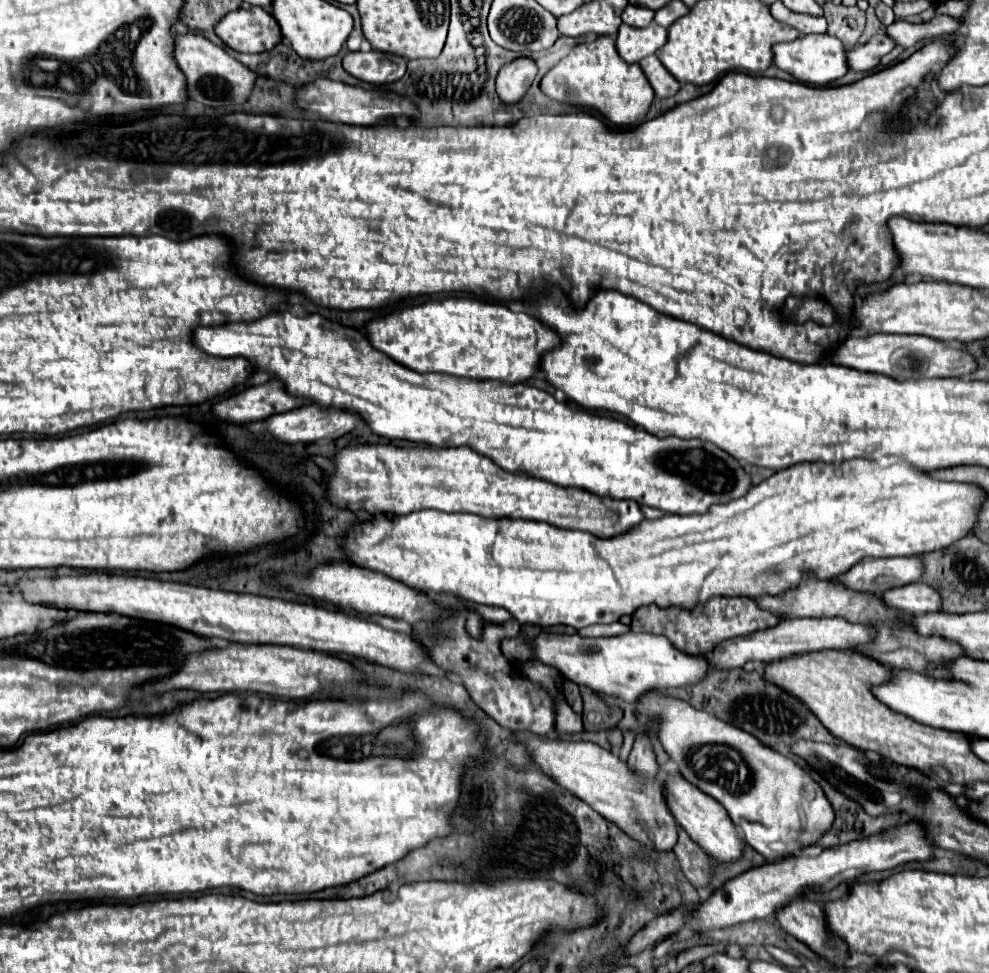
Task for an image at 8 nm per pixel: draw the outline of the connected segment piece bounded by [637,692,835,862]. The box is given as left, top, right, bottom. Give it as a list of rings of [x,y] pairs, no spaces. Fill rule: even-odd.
[[[647,692],[639,700],[637,710],[639,710],[639,716],[637,716],[639,722],[647,728],[653,726],[651,722],[655,716],[661,716],[661,724],[655,724],[655,726],[659,726],[657,736],[659,736],[659,742],[663,744],[665,752],[669,754],[669,758],[679,764],[681,776],[685,780],[689,780],[693,786],[697,786],[701,792],[709,794],[719,804],[723,804],[723,808],[729,812],[733,824],[739,828],[745,842],[751,848],[755,848],[761,856],[765,856],[767,862],[789,856],[799,846],[817,844],[821,840],[821,836],[825,832],[829,832],[829,828],[833,826],[835,810],[833,810],[831,802],[827,800],[823,788],[799,764],[795,764],[791,758],[779,754],[777,750],[765,746],[761,740],[757,740],[749,732],[735,728],[723,720],[717,720],[715,716],[709,716],[703,710],[695,710],[693,706],[689,706],[683,700],[677,700],[671,696],[661,696],[659,692]]]

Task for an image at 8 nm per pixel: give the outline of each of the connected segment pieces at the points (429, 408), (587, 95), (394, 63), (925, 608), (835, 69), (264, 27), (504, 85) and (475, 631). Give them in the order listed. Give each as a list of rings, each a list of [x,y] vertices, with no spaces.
[[[273,312],[273,314],[269,314],[269,316],[261,318],[261,320],[255,320],[255,322],[233,322],[233,324],[223,324],[223,326],[217,326],[217,328],[203,328],[201,326],[201,328],[195,330],[195,344],[203,352],[207,352],[211,356],[221,356],[221,358],[243,356],[243,358],[247,358],[253,364],[253,368],[259,368],[263,372],[275,374],[275,378],[279,378],[287,386],[287,392],[291,392],[293,396],[303,396],[309,402],[315,402],[319,406],[323,406],[323,408],[349,408],[349,410],[355,410],[371,426],[371,430],[375,434],[379,434],[379,436],[385,436],[385,438],[391,438],[391,440],[409,440],[409,442],[415,442],[415,444],[427,444],[427,446],[437,446],[437,448],[469,446],[475,452],[491,458],[503,470],[525,472],[525,474],[543,478],[547,482],[553,482],[557,486],[577,486],[577,488],[583,488],[583,490],[587,490],[591,494],[597,494],[597,496],[609,496],[609,498],[615,498],[615,500],[623,500],[623,498],[625,500],[635,500],[637,504],[661,508],[663,512],[671,512],[671,514],[705,514],[705,512],[709,512],[709,508],[713,504],[727,504],[731,500],[737,500],[737,498],[745,496],[751,490],[751,486],[753,486],[751,484],[751,476],[745,472],[745,468],[741,472],[741,462],[737,458],[729,456],[727,452],[723,452],[721,448],[717,448],[715,444],[709,444],[709,442],[703,442],[703,440],[681,440],[681,438],[675,438],[675,436],[657,438],[657,436],[645,432],[643,428],[629,426],[623,420],[615,420],[611,416],[597,416],[597,414],[587,412],[585,408],[571,406],[567,402],[559,402],[549,392],[533,388],[533,386],[527,386],[527,384],[505,384],[505,382],[497,382],[497,380],[469,380],[469,378],[455,378],[455,376],[445,376],[445,374],[419,374],[419,372],[411,372],[409,368],[405,368],[405,366],[397,364],[395,360],[391,360],[387,354],[383,354],[377,348],[373,348],[369,338],[365,338],[365,336],[367,334],[361,332],[361,330],[345,328],[341,324],[335,324],[335,322],[319,316],[319,314],[311,314],[307,318],[297,318],[297,316],[289,314],[289,312]]]
[[[597,36],[589,44],[577,44],[563,60],[559,60],[541,80],[541,90],[571,106],[587,106],[601,112],[615,126],[637,126],[653,102],[653,88],[639,64],[627,64],[615,50],[609,36]]]
[[[377,50],[369,52],[349,52],[343,58],[343,68],[365,82],[371,84],[389,84],[403,78],[407,60],[395,54],[385,54]]]
[[[915,582],[915,584],[901,586],[901,588],[891,588],[889,592],[883,594],[883,598],[889,606],[893,606],[901,612],[907,612],[911,616],[941,610],[939,592],[925,582]]]
[[[809,34],[809,36],[799,36],[793,42],[785,44],[775,44],[775,66],[789,72],[795,76],[795,80],[811,86],[827,86],[829,82],[841,78],[847,74],[847,54],[843,48],[843,42],[831,34]]]
[[[257,6],[229,12],[215,32],[235,52],[269,52],[281,42],[277,20]]]
[[[521,56],[521,58],[515,58],[513,62],[505,64],[497,76],[499,98],[507,104],[519,102],[525,96],[525,92],[529,90],[535,74],[537,74],[537,66],[535,66],[533,58]]]
[[[469,612],[467,614],[467,632],[471,636],[479,636],[481,630],[483,630],[483,620],[475,612]]]

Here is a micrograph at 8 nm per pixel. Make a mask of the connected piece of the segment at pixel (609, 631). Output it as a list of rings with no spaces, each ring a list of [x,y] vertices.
[[[613,622],[613,624],[597,624],[597,626],[589,626],[589,628],[583,628],[579,634],[581,636],[593,636],[593,638],[599,638],[599,636],[619,636],[619,634],[625,634],[629,632],[631,628],[621,624],[621,622]]]

